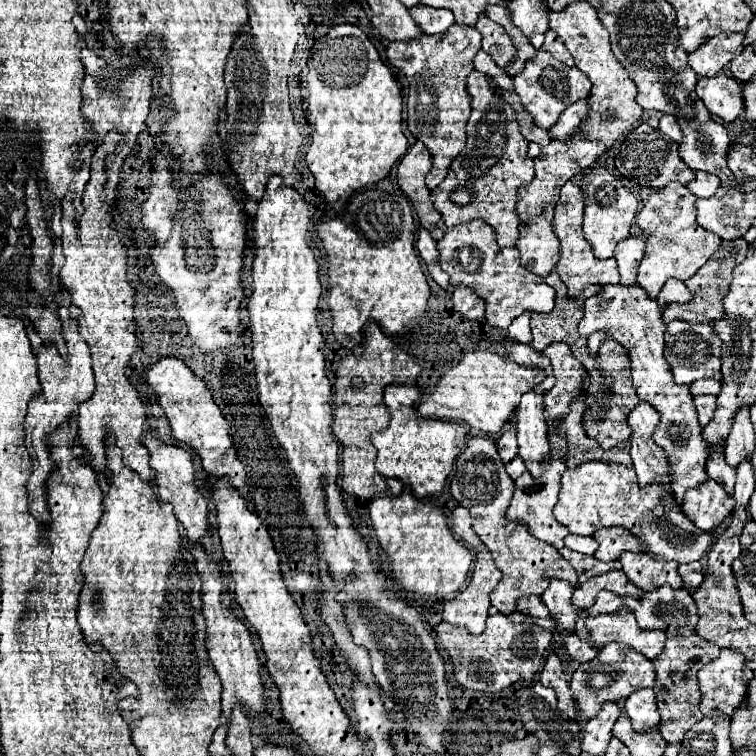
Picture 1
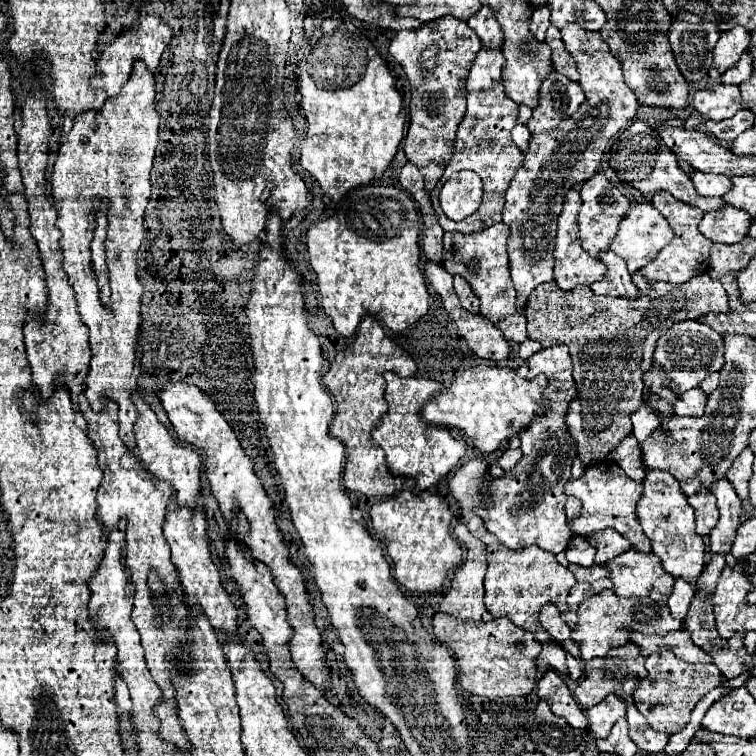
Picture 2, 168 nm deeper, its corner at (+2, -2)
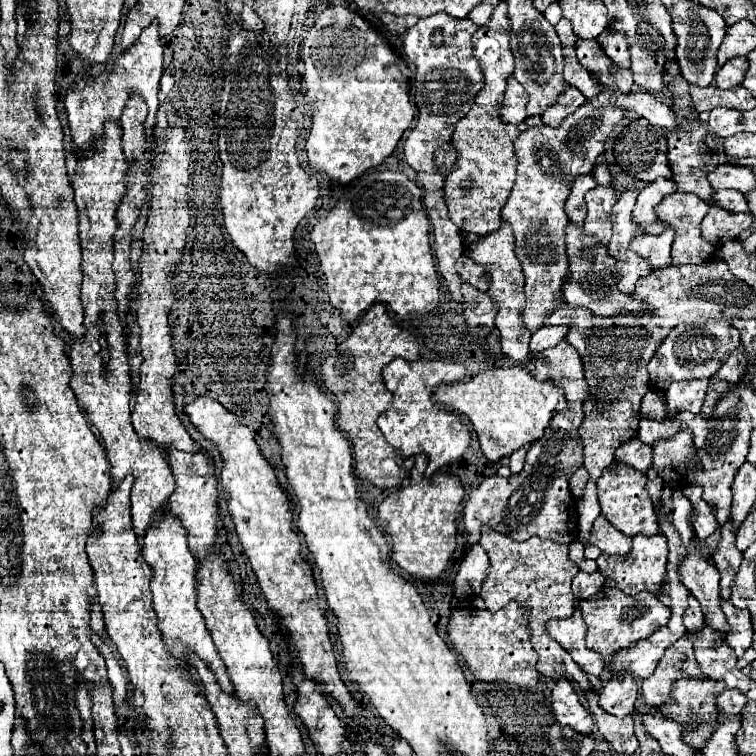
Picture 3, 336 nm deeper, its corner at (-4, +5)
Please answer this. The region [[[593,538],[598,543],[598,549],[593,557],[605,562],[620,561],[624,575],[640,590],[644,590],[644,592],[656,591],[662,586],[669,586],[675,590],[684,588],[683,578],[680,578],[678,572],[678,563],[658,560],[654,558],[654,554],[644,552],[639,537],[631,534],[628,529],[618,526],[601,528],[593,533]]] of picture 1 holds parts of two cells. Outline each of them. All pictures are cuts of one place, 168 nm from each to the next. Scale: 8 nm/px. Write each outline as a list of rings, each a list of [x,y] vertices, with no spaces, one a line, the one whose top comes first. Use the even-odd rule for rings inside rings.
[[[618,526],[601,528],[593,533],[598,543],[594,558],[601,561],[616,561],[624,552],[640,553],[643,551],[639,537],[631,531]]]
[[[644,551],[640,553],[624,552],[618,561],[628,580],[644,592],[656,591],[659,587],[669,586],[671,589],[684,588],[683,578],[678,572],[675,561],[658,560],[654,554]]]

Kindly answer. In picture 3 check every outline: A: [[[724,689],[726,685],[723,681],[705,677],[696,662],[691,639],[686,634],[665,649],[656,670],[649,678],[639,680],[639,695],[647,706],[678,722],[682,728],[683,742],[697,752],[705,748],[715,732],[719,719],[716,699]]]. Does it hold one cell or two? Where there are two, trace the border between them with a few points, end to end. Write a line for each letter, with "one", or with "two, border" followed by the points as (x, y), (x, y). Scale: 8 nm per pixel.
A: two, border (705, 677), (682, 677), (679, 679), (674, 684), (671, 697), (659, 710)

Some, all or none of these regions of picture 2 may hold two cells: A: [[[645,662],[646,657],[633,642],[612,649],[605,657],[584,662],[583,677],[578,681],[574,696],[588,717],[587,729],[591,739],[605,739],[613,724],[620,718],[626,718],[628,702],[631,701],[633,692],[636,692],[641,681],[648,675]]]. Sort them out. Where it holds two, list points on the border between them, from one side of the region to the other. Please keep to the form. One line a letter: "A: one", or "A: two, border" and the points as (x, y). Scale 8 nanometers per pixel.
A: two, border (627, 702), (620, 695), (610, 693), (585, 710)

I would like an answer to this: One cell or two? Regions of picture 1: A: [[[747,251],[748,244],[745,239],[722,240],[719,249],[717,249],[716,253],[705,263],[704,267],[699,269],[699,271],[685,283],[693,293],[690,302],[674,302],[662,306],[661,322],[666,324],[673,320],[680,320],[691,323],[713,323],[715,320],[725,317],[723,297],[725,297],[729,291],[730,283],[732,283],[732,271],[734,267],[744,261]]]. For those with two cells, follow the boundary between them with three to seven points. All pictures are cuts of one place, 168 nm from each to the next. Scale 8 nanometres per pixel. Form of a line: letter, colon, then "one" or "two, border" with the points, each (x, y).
A: one

